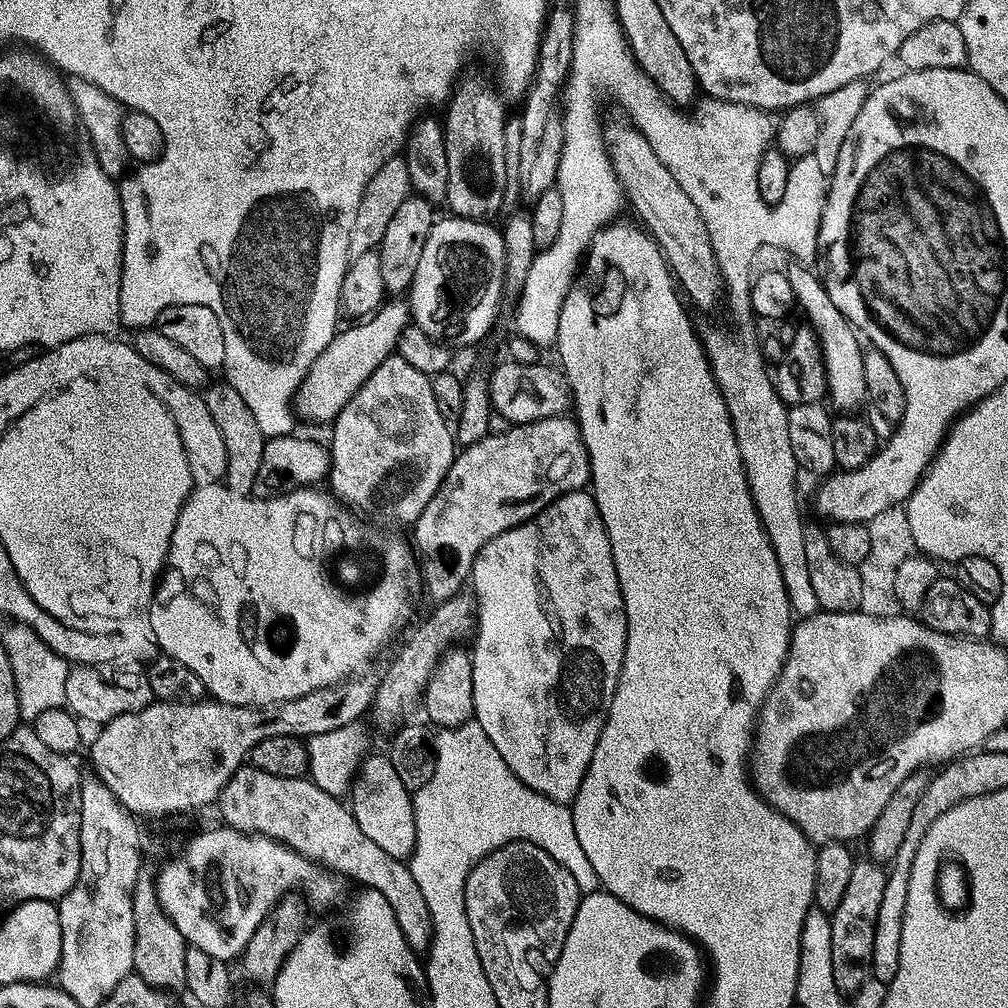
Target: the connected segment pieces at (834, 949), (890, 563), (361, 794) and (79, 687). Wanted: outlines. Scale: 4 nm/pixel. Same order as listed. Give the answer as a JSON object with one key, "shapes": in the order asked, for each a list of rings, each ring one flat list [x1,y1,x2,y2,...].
{"shapes":[[[871,858,857,859,852,866,850,882,846,885,846,894,842,902,830,915,832,929,830,938,830,962,834,966,834,978,844,995,844,1004,856,1004,851,993,855,992,872,971,872,951,874,950,874,932,878,922,878,906,882,906,882,890,886,890,888,873,883,863]],[[896,505,882,510,882,513,876,514,866,527,870,534,870,553,857,567,862,578,862,600,858,610,872,617,896,617,902,612,902,607,894,594,896,571,913,553,915,547,907,509,903,505]],[[365,755,351,783,350,809,357,819,358,826,363,833,382,846,386,853,394,860,407,861,412,855,416,845,416,827,414,826,414,810,412,809,412,796,398,778,398,770,394,770,391,755,384,756]],[[91,664,69,667,64,699,68,711,95,726,103,726,127,712,141,712,153,703,152,680,131,670,128,666,92,667]]]}

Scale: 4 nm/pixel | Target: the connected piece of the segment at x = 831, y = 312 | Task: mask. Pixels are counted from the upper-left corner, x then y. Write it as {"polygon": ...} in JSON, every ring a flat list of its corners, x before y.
{"polygon":[[802,262,789,263,785,274,790,280,792,292,796,296,797,307,806,314,807,323,820,340,823,350,824,369,827,371,828,398,842,412,856,410,863,400,867,399,865,370,862,365,864,348,856,330,842,315,841,311,831,302,821,277,809,269,809,265]]}

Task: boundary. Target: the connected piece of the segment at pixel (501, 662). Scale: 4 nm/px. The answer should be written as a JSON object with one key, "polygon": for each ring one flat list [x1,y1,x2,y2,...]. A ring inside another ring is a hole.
{"polygon":[[591,491,568,492,565,496,559,496,553,504,548,504,541,510,536,519,528,521,515,531,498,534,498,538,494,538,476,555,476,560,472,564,470,588,476,598,474,629,476,645,470,648,473,664,474,719,480,723,482,730,486,730,486,738,494,742,494,750,502,754,506,766,510,766,512,773,526,787,551,800,571,802,576,799,578,790,582,786,582,778,590,766,590,758,594,758,594,746,598,746,598,738,604,729,610,702,618,686,628,633,624,599,618,582,618,570,614,570,610,538,606,534,606,526,602,522,596,499],[516,536,520,540,525,540,528,548,516,548]]}

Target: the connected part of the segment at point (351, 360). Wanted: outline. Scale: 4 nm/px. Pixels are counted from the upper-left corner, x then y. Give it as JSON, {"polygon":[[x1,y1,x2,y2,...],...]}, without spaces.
{"polygon":[[392,298,380,305,371,316,363,322,356,322,353,328,337,331,336,337,326,346,326,350,314,362,300,383,294,397,294,412,304,420,317,420,327,425,335,420,336,415,344,409,346,402,354,398,354,394,388,356,396,352,396,343,404,329,409,327,410,313,408,302,404,298]]}

